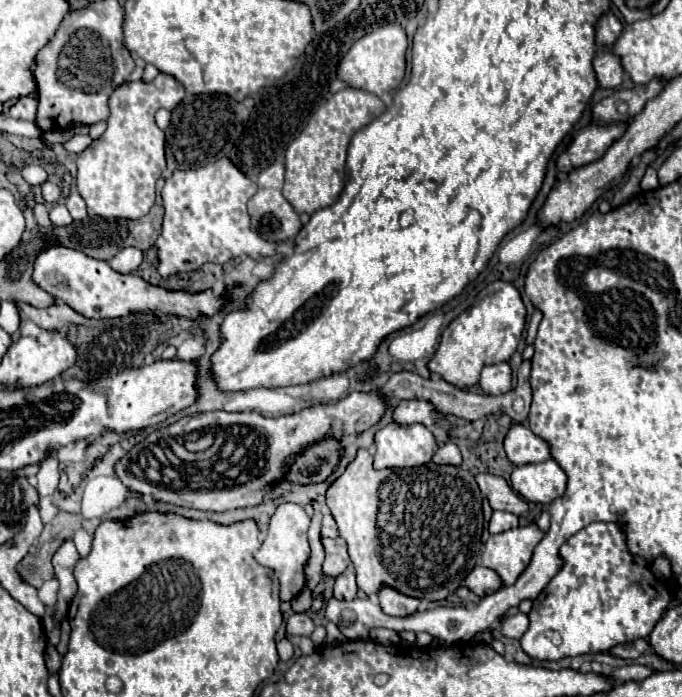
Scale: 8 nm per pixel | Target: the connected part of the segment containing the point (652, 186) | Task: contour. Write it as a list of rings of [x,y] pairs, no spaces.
[[[648,168],[646,174],[644,174],[644,178],[642,178],[642,182],[640,182],[640,186],[642,190],[656,190],[656,188],[660,186],[660,184],[658,184],[657,171]]]

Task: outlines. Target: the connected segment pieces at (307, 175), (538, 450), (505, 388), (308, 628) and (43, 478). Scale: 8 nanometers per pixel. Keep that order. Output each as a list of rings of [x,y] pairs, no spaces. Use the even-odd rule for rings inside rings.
[[[350,86],[336,92],[330,100],[314,109],[306,128],[288,146],[285,154],[283,195],[298,214],[314,214],[316,210],[326,208],[338,200],[344,188],[344,166],[350,140],[360,128],[370,124],[382,112],[384,104],[378,96],[354,90]]]
[[[514,424],[508,430],[508,434],[504,438],[504,450],[506,450],[508,460],[516,466],[544,462],[550,458],[548,444],[542,438],[534,436],[532,430],[522,424]]]
[[[508,362],[486,366],[482,370],[480,388],[484,390],[484,394],[490,394],[490,396],[500,396],[504,392],[510,392],[510,388],[512,388],[512,372],[510,372]]]
[[[306,612],[304,614],[292,614],[288,618],[286,630],[292,636],[310,636],[312,630],[314,630],[314,622],[312,622],[312,618]]]
[[[48,452],[46,458],[40,462],[40,470],[36,474],[36,488],[40,496],[50,496],[58,486],[58,458],[56,454]]]

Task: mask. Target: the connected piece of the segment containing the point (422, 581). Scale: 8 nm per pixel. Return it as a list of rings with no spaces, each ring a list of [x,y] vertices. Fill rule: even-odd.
[[[360,448],[356,458],[346,466],[344,474],[328,486],[326,506],[338,524],[340,536],[348,544],[348,554],[356,568],[358,588],[368,596],[376,594],[382,584],[388,584],[406,596],[444,600],[448,594],[456,592],[466,574],[478,564],[484,524],[482,496],[474,476],[464,468],[436,466],[430,462],[428,466],[418,468],[374,470],[372,454]]]

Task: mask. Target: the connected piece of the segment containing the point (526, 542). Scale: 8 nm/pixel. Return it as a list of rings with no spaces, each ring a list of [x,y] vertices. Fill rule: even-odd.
[[[536,524],[510,528],[508,532],[494,534],[486,540],[482,550],[482,564],[494,570],[502,584],[514,584],[516,578],[528,566],[536,544],[542,540],[544,532]]]

